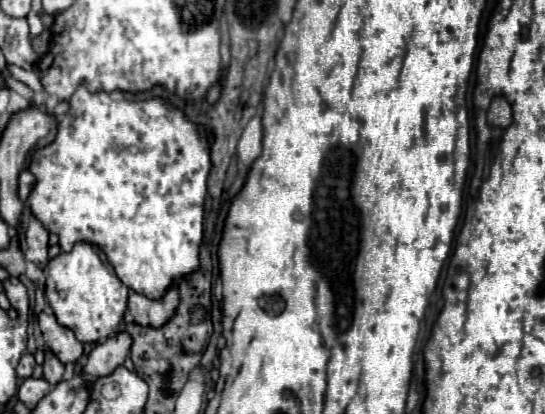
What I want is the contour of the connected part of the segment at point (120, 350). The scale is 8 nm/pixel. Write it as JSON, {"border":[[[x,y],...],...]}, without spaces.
{"border":[[[120,332],[112,338],[108,338],[106,342],[98,344],[86,358],[82,374],[100,378],[100,376],[108,376],[110,372],[114,372],[114,368],[118,368],[124,358],[128,356],[130,350],[130,336],[126,332]]]}

